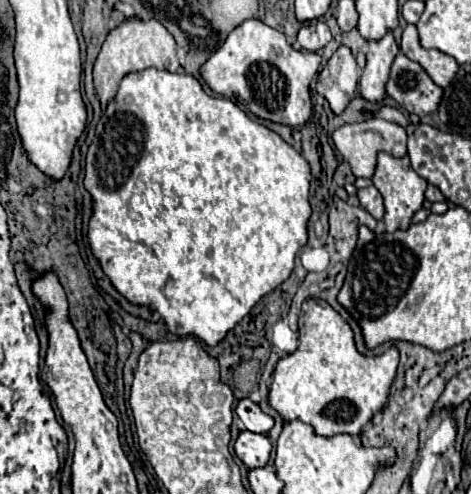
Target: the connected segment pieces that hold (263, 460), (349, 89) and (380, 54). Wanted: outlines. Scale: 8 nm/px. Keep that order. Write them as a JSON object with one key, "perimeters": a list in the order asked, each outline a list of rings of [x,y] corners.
{"perimeters":[[[[241,431],[235,441],[235,453],[249,469],[265,467],[271,455],[271,441],[265,435]]],[[[339,47],[317,77],[315,91],[327,99],[331,111],[341,115],[357,93],[357,63],[347,47]]],[[[387,33],[381,41],[369,41],[367,65],[359,79],[359,95],[369,103],[379,103],[387,97],[385,83],[389,79],[391,63],[399,53],[393,33]]]]}

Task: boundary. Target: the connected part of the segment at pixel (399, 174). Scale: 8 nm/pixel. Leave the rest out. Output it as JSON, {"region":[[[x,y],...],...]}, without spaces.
{"region":[[[379,153],[379,159],[377,159],[377,169],[375,169],[375,175],[373,175],[373,185],[379,189],[379,193],[383,195],[383,201],[385,201],[385,215],[383,215],[383,221],[387,225],[387,231],[393,233],[397,229],[407,229],[411,225],[411,217],[423,207],[423,201],[425,201],[425,189],[427,189],[427,181],[421,179],[407,157],[403,159],[395,159],[387,153]]]}

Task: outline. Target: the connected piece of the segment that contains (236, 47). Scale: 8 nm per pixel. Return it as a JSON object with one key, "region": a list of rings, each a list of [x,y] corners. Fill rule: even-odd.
{"region":[[[249,19],[229,33],[225,45],[211,55],[201,73],[215,93],[241,101],[255,117],[295,127],[311,117],[309,85],[319,65],[321,57],[317,53],[301,53],[287,43],[281,31],[259,19]]]}

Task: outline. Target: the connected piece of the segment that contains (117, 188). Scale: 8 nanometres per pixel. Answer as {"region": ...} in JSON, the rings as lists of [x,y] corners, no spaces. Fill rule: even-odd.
{"region":[[[155,67],[135,71],[123,77],[117,95],[107,105],[107,123],[101,125],[95,143],[91,143],[87,153],[85,169],[85,189],[93,197],[93,217],[89,221],[89,245],[97,261],[101,263],[105,275],[111,279],[113,287],[125,295],[131,303],[147,305],[159,311],[167,327],[175,335],[193,335],[205,345],[217,345],[227,331],[231,331],[251,307],[275,287],[279,287],[293,271],[295,257],[307,243],[307,221],[311,215],[309,205],[309,185],[311,173],[309,163],[299,151],[285,143],[275,131],[247,117],[247,113],[233,101],[225,97],[207,95],[197,77],[187,73],[171,73]]]}

